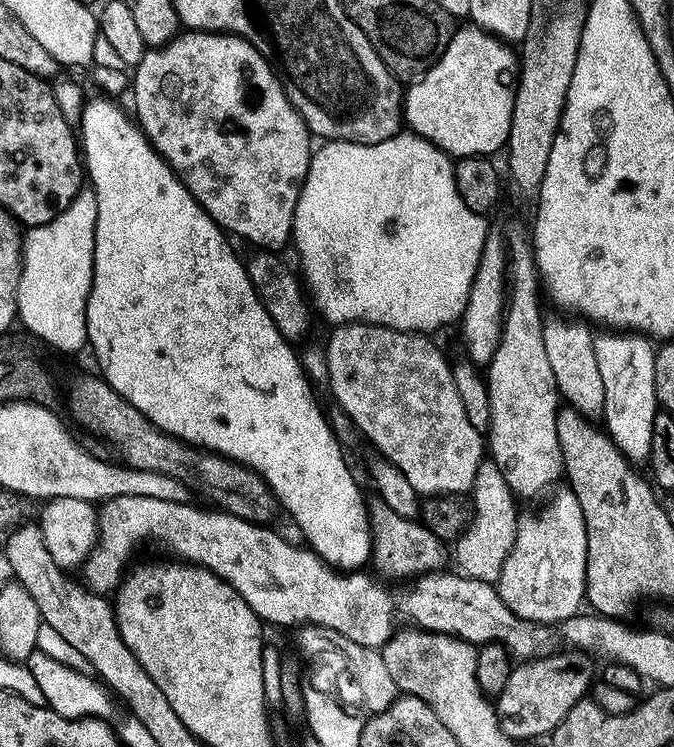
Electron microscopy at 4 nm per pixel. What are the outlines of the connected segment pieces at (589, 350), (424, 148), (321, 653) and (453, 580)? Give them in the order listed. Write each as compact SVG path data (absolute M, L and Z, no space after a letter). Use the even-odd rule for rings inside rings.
M547 317L543 326L546 358L549 359L550 368L554 372L556 388L561 399L571 409L589 420L597 419L603 415L605 402L604 385L593 348L595 335L593 331L590 332L591 327L587 323L561 317Z
M404 130L386 142L377 144L351 144L345 140L321 143L313 151L308 173L304 184L300 187L300 197L292 223L292 240L294 245L296 244L297 250L300 251L300 264L304 267L302 276L310 289L311 299L314 304L314 299L316 299L315 307L318 312L318 307L320 307L320 312L329 320L329 325L363 322L365 324L381 324L403 332L432 334L435 333L435 328L444 328L447 324L455 325L464 314L470 286L474 282L474 274L478 270L482 246L490 231L489 225L484 225L484 220L485 217L479 212L470 210L470 206L466 206L466 202L462 202L462 198L458 194L458 186L454 182L453 157L442 149L435 148L429 140L424 140L411 131Z
M316 624L303 625L297 632L297 653L305 661L310 660L319 666L313 674L312 671L310 674L310 684L312 676L312 684L317 693L332 694L342 678L352 680L358 688L365 708L368 709L366 711L372 714L386 711L400 695L397 683L391 677L384 655L379 649L361 646L333 628L318 627Z
M452 570L429 572L419 577L413 584L416 585L400 600L400 612L408 619L408 622L425 632L441 632L447 636L458 636L461 640L465 640L467 644L477 646L493 643L502 646L508 656L520 662L535 660L553 651L553 629L515 616L510 610L510 606L506 606L506 602L500 596L496 584L487 584L481 580L457 574Z

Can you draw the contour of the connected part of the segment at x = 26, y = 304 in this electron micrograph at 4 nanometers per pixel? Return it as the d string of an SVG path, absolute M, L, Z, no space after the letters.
M85 186L50 222L37 228L28 228L22 236L22 259L20 261L20 281L16 287L15 311L20 311L20 320L33 332L37 341L45 340L60 352L76 352L88 344L88 323L86 322L86 302L92 289L92 267L94 266L94 226L98 222L98 202L91 187Z

